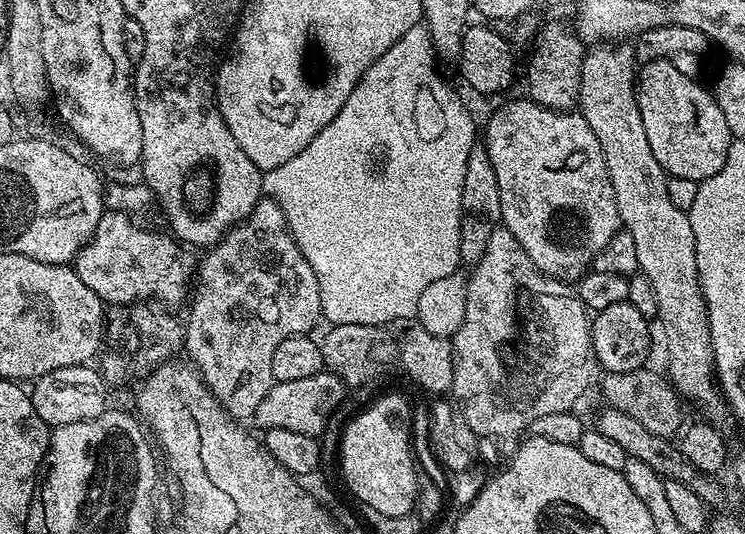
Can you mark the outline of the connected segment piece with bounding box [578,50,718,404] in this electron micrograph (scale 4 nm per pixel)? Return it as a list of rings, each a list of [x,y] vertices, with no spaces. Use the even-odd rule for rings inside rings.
[[[592,50],[585,55],[584,66],[580,69],[580,94],[583,99],[579,101],[579,111],[586,118],[586,122],[590,126],[590,130],[594,130],[594,134],[598,138],[598,142],[602,146],[602,154],[606,158],[606,166],[608,167],[608,177],[614,186],[614,194],[616,195],[616,205],[618,206],[618,214],[623,231],[629,232],[634,237],[634,246],[638,250],[638,262],[640,263],[640,272],[648,279],[650,286],[654,286],[654,298],[658,302],[658,310],[656,316],[660,320],[660,328],[664,331],[664,340],[668,343],[668,369],[667,375],[672,381],[672,387],[680,393],[681,397],[697,400],[700,404],[712,404],[718,400],[718,377],[716,374],[716,356],[712,352],[714,343],[714,333],[712,331],[712,323],[708,321],[708,304],[704,301],[704,291],[700,289],[700,275],[698,274],[698,262],[696,261],[696,243],[694,242],[694,230],[688,221],[688,214],[682,210],[678,210],[678,206],[674,206],[674,202],[670,202],[670,194],[668,193],[668,176],[664,167],[658,162],[658,158],[654,158],[654,150],[650,150],[650,142],[646,142],[646,130],[640,121],[640,111],[634,107],[633,100],[633,73],[628,73],[628,68],[624,65],[624,60],[620,56],[616,56],[613,60],[608,60],[608,56],[604,52],[596,52],[600,50]]]

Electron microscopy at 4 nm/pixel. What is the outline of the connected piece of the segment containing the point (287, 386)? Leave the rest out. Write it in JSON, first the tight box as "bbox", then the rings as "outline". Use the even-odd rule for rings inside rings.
{"bbox":[254,371,346,437],"outline":[[[330,371],[310,374],[310,378],[297,378],[294,382],[273,383],[271,390],[258,402],[258,410],[254,417],[254,424],[260,430],[281,428],[282,430],[294,430],[294,434],[306,434],[307,436],[323,437],[327,430],[336,407],[344,400],[346,385]]]}

